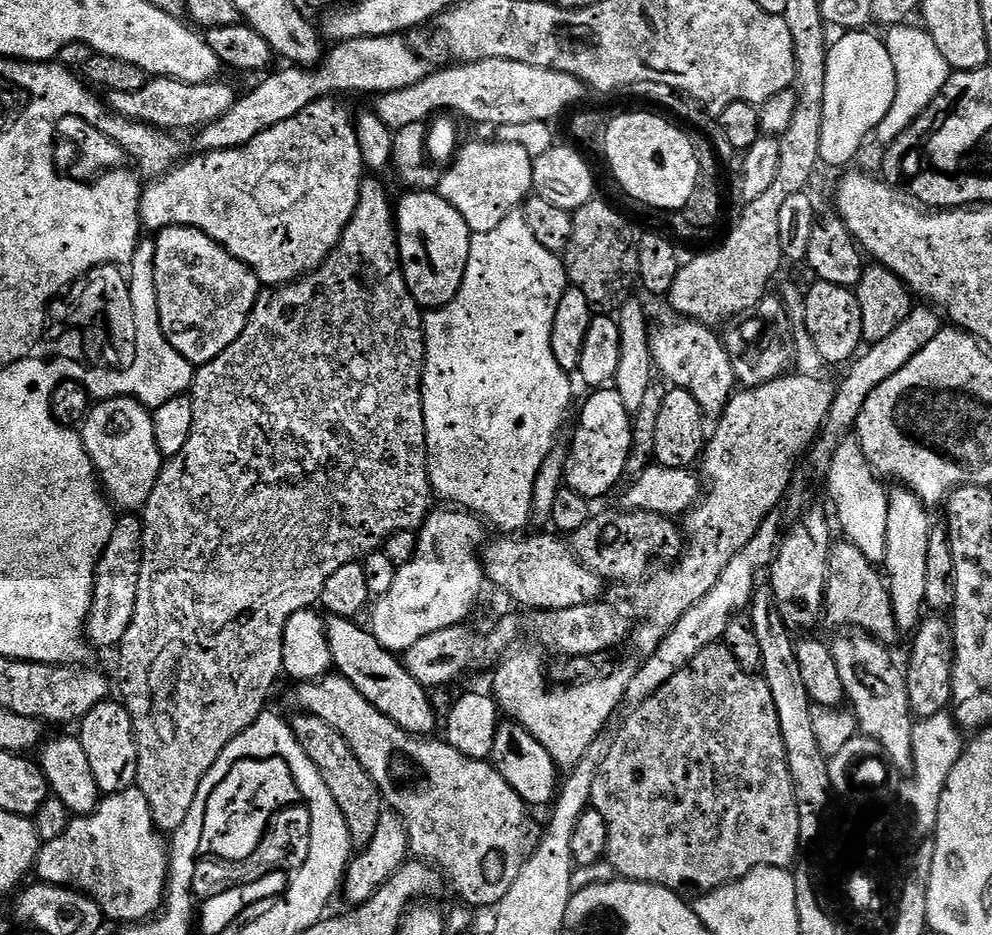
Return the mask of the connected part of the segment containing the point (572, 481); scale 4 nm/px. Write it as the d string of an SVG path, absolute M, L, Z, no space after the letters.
M605 386L591 395L580 412L580 425L572 436L572 452L570 448L564 471L567 487L596 502L599 496L606 495L616 483L624 480L624 467L632 444L633 417L626 406L622 406L622 394L618 394L615 387Z

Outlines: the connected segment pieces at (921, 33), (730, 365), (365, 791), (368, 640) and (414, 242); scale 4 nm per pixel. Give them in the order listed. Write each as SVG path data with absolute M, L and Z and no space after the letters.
M892 26L887 29L888 53L896 71L896 97L886 118L882 118L874 133L875 139L880 139L884 146L893 144L931 106L936 95L946 86L950 75L946 58L942 50L938 50L932 35L923 27L908 27L912 26Z
M691 318L671 319L651 329L650 350L655 371L659 375L661 372L671 387L694 394L705 417L723 416L724 408L732 401L738 388L733 353L724 349L723 342L712 333L715 331L709 325L699 324Z
M297 711L296 717L291 717L290 723L296 740L306 750L306 758L318 766L318 774L322 774L322 782L326 782L326 790L334 794L334 802L338 802L338 810L342 810L342 818L346 818L346 826L350 830L353 849L366 848L378 831L378 820L386 810L384 796L378 790L374 778L366 774L362 762L350 750L346 738L330 726L330 722L322 722L309 712Z
M329 615L326 620L328 629L328 645L332 654L335 671L345 676L386 718L398 722L402 730L411 736L431 737L436 728L436 708L432 705L429 689L420 685L408 672L405 661L397 653L387 652L374 638L374 634L367 627L359 628L355 619L346 616Z
M408 190L396 208L396 232L400 235L398 264L404 281L421 309L444 308L458 294L470 258L474 233L466 226L462 214L436 190Z

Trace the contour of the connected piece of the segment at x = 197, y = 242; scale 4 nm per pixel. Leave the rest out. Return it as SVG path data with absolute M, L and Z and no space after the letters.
M161 228L155 241L154 282L164 336L193 366L208 364L242 334L262 291L260 279L202 230Z

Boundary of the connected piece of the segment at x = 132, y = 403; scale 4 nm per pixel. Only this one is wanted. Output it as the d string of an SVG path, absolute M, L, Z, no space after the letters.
M133 396L101 400L84 420L82 435L109 501L117 509L124 508L120 510L143 509L166 463L166 457L158 450L158 438L154 438L152 412Z

